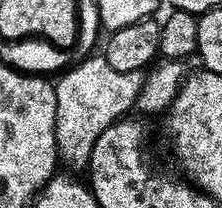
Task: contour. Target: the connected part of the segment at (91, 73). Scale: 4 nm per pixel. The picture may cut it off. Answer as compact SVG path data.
M94 55L83 63L63 70L54 83L56 93L56 125L54 136L58 142L58 154L63 164L67 163L74 173L85 172L90 165L92 145L96 137L133 108L144 80L142 71L112 69L101 55Z

